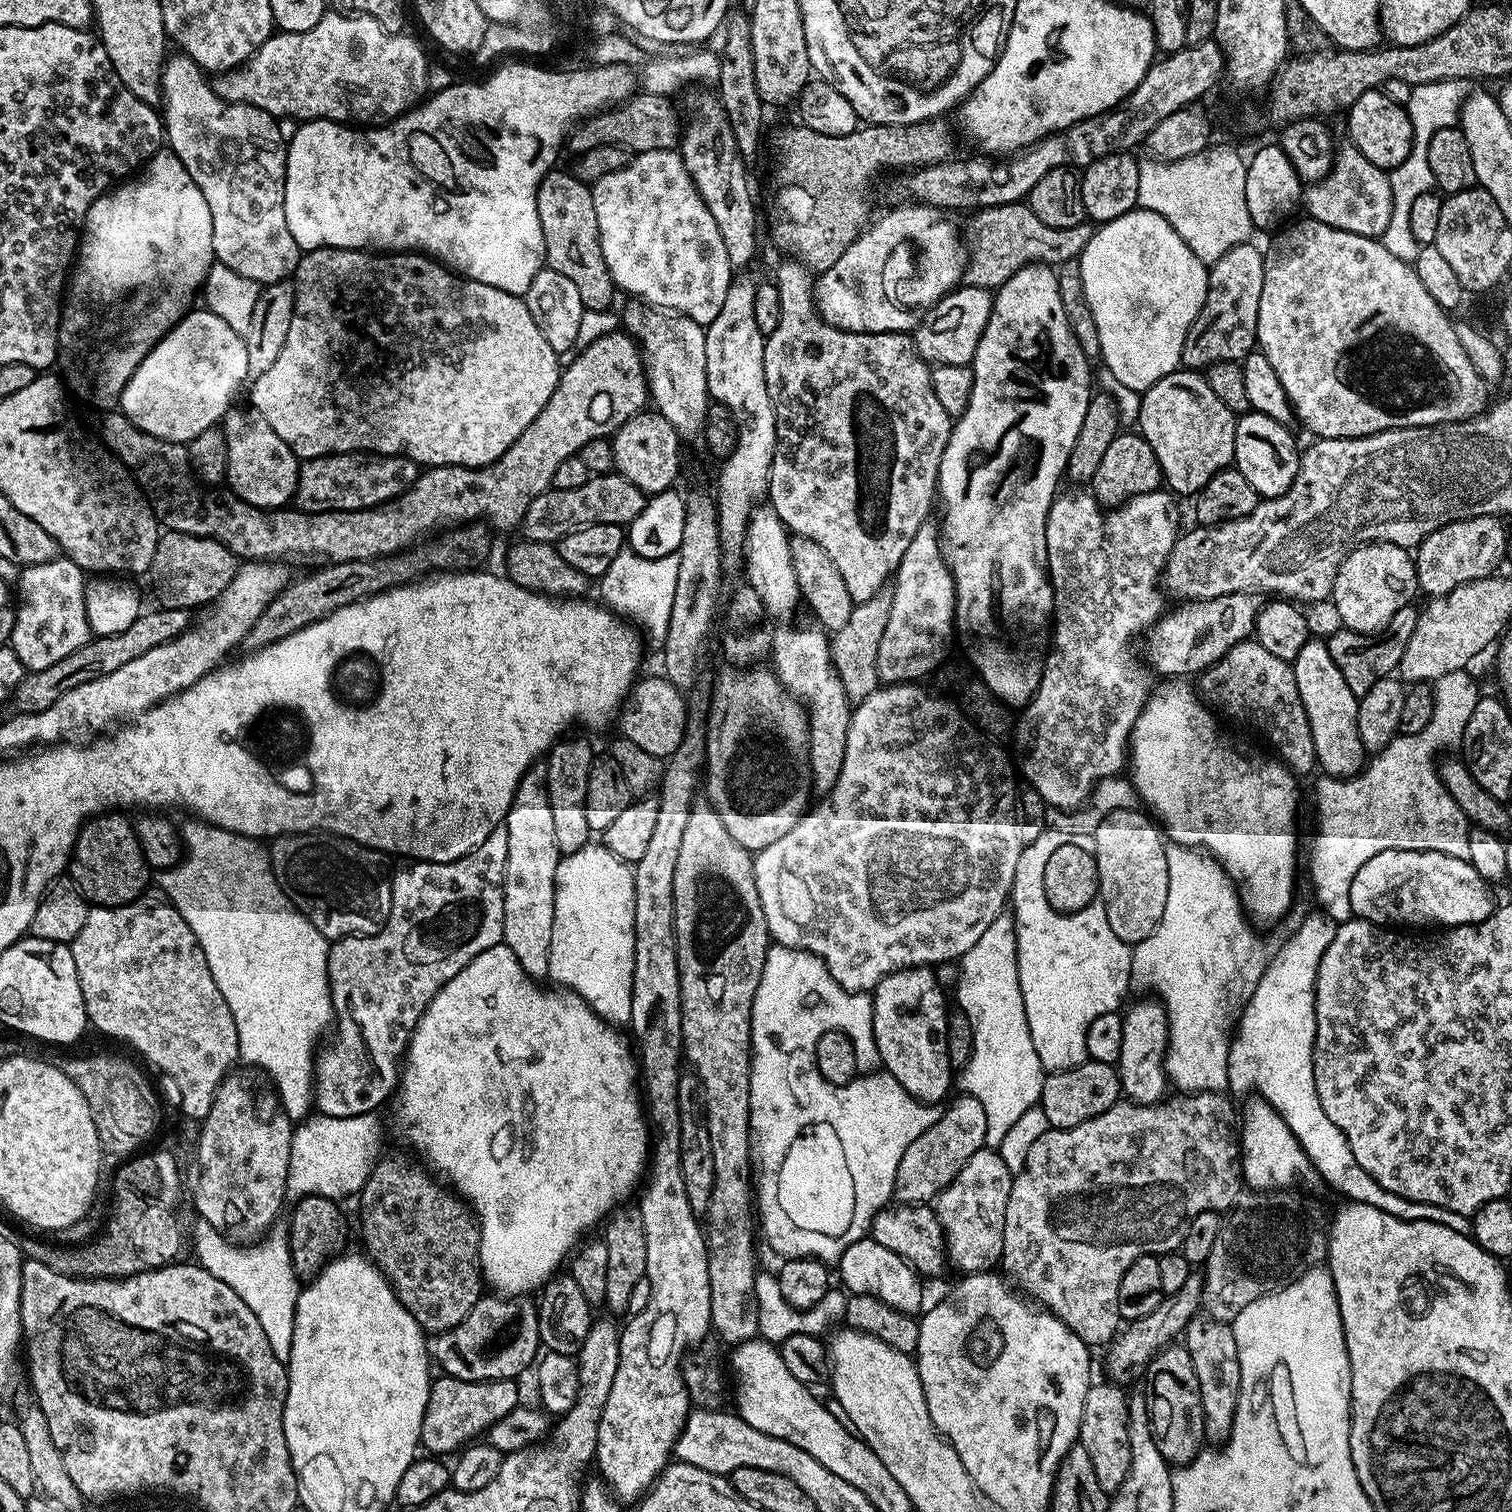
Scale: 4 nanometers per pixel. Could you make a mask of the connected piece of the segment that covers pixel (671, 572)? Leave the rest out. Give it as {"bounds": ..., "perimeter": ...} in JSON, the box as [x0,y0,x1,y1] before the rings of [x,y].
{"bounds":[599,546,679,642],"perimeter":[[[626,546],[618,558],[610,562],[610,570],[599,577],[603,603],[633,625],[639,626],[649,641],[663,642],[666,638],[666,630],[670,626],[670,608],[674,606],[674,585],[678,583],[679,557],[679,552],[675,552],[666,554],[666,558],[642,558]]]}

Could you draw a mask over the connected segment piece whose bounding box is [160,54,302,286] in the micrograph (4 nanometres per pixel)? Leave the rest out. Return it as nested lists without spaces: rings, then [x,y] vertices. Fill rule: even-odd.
[[[183,54],[169,55],[164,62],[163,72],[160,75],[162,93],[162,123],[167,147],[190,170],[190,178],[198,182],[198,190],[206,194],[206,206],[210,206],[210,218],[214,222],[214,257],[219,263],[230,266],[230,270],[238,270],[242,278],[250,278],[258,285],[273,284],[279,280],[287,280],[293,275],[300,261],[302,250],[294,242],[294,234],[290,234],[290,226],[286,226],[286,210],[284,209],[284,179],[286,178],[286,158],[288,157],[288,146],[280,133],[277,117],[271,116],[269,112],[263,112],[253,104],[232,104],[223,100],[217,94],[215,87],[210,83],[209,77],[203,68],[195,64],[189,56]]]

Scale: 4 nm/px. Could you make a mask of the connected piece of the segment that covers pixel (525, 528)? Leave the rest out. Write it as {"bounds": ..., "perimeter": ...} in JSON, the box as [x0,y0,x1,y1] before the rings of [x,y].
{"bounds":[522,474,646,544],"perimeter":[[[594,474],[586,482],[586,486],[578,486],[578,490],[558,490],[549,488],[538,494],[534,502],[530,502],[530,510],[526,510],[522,525],[523,539],[556,544],[563,536],[579,528],[591,524],[619,524],[627,526],[642,514],[646,494],[619,474]]]}

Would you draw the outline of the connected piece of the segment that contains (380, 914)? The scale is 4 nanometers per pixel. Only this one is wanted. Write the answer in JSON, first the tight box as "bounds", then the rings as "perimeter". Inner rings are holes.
{"bounds":[271,834,392,942],"perimeter":[[[289,834],[271,841],[272,869],[290,902],[330,942],[346,936],[372,936],[384,929],[392,909],[392,876],[385,853],[367,848],[344,836],[331,834]]]}

